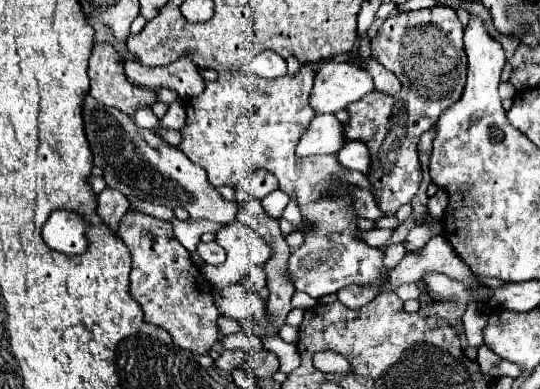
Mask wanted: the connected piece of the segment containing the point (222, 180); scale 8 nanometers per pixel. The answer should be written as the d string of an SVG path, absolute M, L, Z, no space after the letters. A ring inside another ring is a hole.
M302 65L294 77L284 75L278 79L260 79L242 71L220 71L216 83L206 83L202 95L186 103L186 125L180 129L184 135L180 149L208 173L212 187L234 187L246 173L266 169L278 179L280 191L290 195L290 199L296 197L298 209L304 221L308 221L308 229L302 231L302 247L292 251L288 259L288 271L298 291L318 299L352 283L384 287L394 269L384 265L386 253L380 247L370 247L358 237L360 215L354 209L354 193L350 183L336 175L346 167L338 163L336 155L296 155L300 137L316 117L314 109L310 109L312 85L312 65Z

